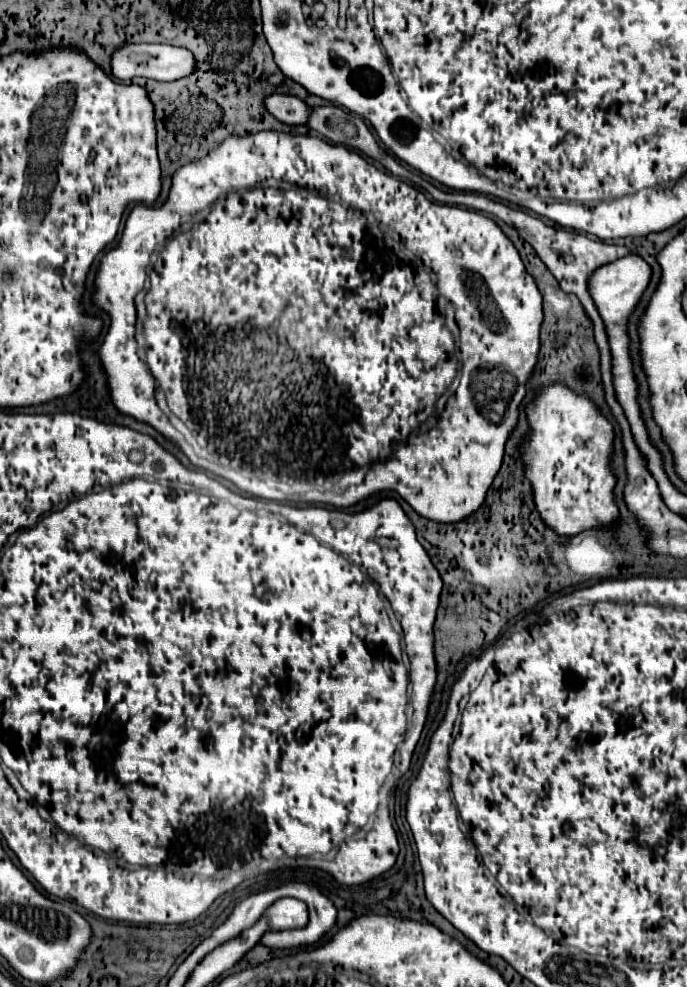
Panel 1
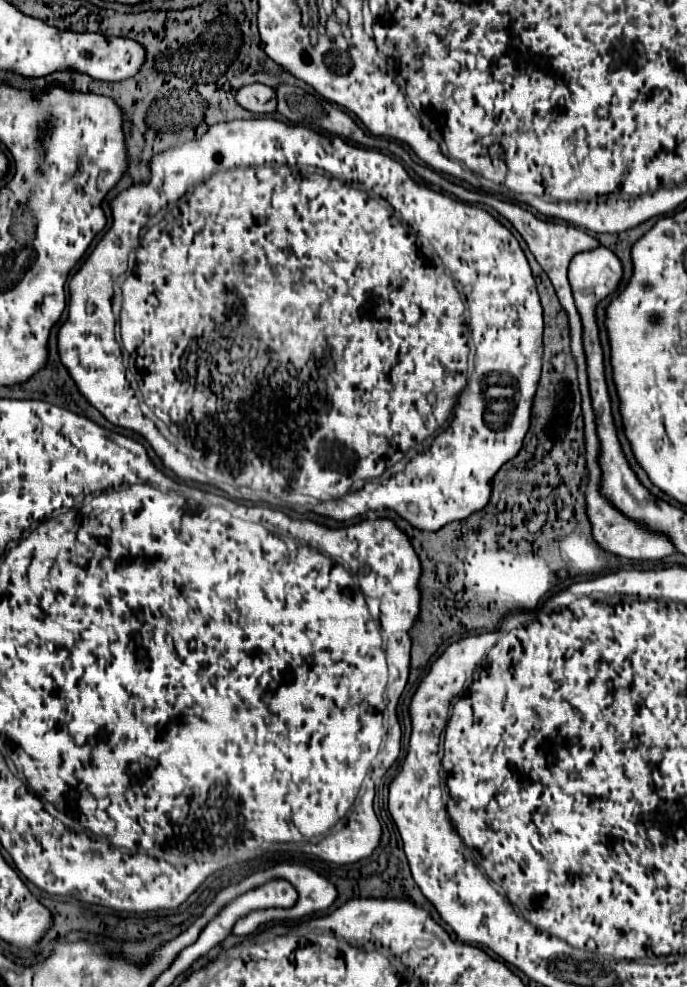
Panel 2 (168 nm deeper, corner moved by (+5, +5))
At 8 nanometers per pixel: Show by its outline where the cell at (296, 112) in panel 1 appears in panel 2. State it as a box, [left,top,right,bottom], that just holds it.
[236,84,276,114]

